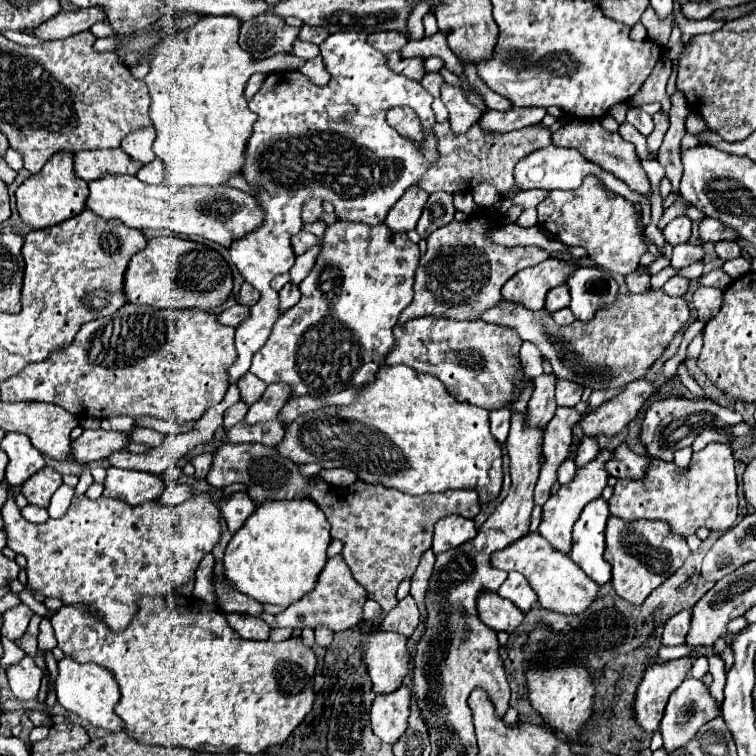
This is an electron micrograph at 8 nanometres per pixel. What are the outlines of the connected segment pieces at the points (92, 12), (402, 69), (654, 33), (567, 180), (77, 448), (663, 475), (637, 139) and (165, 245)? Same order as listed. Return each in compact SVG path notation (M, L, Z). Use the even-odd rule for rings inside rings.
M100 6L78 11L61 11L52 20L38 26L34 34L44 40L60 40L74 35L76 32L90 30L92 24L104 22L104 20L106 20L106 12Z
M390 52L390 54L386 54L386 58L388 58L388 66L396 74L402 74L402 76L412 78L416 82L424 80L424 76L426 76L424 60L420 60L420 58L402 58L400 52Z
M652 6L646 8L644 16L640 18L640 22L646 26L648 30L648 38L658 44L658 46L666 46L670 32L672 32L672 16L668 16L668 20L660 20L660 16L656 16L656 12L652 12Z
M546 146L546 148L540 148L536 152L530 152L528 156L524 156L516 168L514 168L514 178L516 178L516 192L520 190L528 190L528 188L540 188L540 190L574 190L574 188L580 188L584 176L588 174L594 174L598 176L598 180L612 192L624 196L626 200L630 202L640 202L642 204L642 212L644 212L644 226L648 226L650 222L650 212L648 212L648 202L638 196L636 192L632 192L624 182L620 182L618 178L614 178L610 172L604 172L604 168L600 168L598 164L592 164L590 160L584 160L584 156L580 156L580 152L576 152L574 148L556 148L556 146Z
M84 430L80 438L72 440L70 458L78 464L90 464L110 456L112 452L126 446L124 432L106 432L106 430Z
M708 444L704 450L694 452L686 468L678 468L674 462L652 460L644 472L644 480L618 480L614 494L608 500L610 514L622 520L664 520L672 532L680 536L696 534L700 526L726 532L734 526L738 516L736 474L732 450L726 444Z
M624 122L622 126L618 128L618 132L620 132L620 136L624 138L624 140L628 140L628 142L634 142L636 144L636 148L638 148L638 156L640 158L648 158L648 150L646 150L646 138L632 126L632 124L628 124L628 122Z
M160 236L148 240L148 246L130 260L124 274L124 294L126 302L152 308L214 310L232 294L232 272L222 254L210 246L176 236Z

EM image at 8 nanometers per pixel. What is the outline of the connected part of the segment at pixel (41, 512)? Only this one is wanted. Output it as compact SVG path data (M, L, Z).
M28 504L26 508L22 508L22 516L30 522L46 522L48 520L48 510L46 508L36 508L32 504Z

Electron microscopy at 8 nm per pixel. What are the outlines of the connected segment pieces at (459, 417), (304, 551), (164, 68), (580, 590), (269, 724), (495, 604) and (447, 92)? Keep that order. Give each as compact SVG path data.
M382 366L378 370L374 382L366 384L364 390L362 390L362 394L360 394L360 398L354 404L350 404L350 406L330 406L330 408L322 408L322 410L312 410L312 412L304 414L304 416L296 418L294 422L288 424L286 434L284 434L284 440L278 444L278 452L282 456L290 458L296 464L298 462L302 462L302 464L316 462L322 468L348 468L354 474L358 474L358 478L362 482L368 482L368 484L384 484L388 488L396 488L396 490L406 492L406 494L444 492L444 490L450 490L450 488L476 488L480 492L480 504L488 504L490 500L494 500L500 494L500 488L502 488L502 448L500 448L500 444L496 444L496 438L490 432L488 412L484 408L458 402L454 396L448 394L448 390L444 388L444 384L436 376L432 376L432 374L418 374L416 370L412 370L408 366L392 366L392 368Z
M312 498L266 500L256 506L228 542L224 574L242 594L286 608L316 586L316 578L328 560L326 548L330 542L330 524Z
M202 16L194 26L186 30L178 30L172 36L166 36L150 50L150 72L144 82L148 86L152 104L150 118L156 126L158 138L154 142L154 152L166 164L164 184L168 188L182 188L186 184L226 184L228 176L238 174L244 162L242 152L252 134L252 124L256 122L256 114L248 108L244 98L244 86L254 72L286 72L300 70L306 60L300 60L294 54L276 54L264 60L252 60L250 52L244 52L238 44L240 36L240 20L236 16Z
M528 532L528 536L524 536L524 540L516 540L516 544L496 552L496 556L492 556L492 566L506 570L506 572L516 570L516 572L524 574L524 578L528 580L528 584L534 588L536 596L540 598L538 600L540 606L552 608L554 612L560 612L560 614L584 612L590 606L590 602L596 598L596 592L598 592L598 584L594 580L590 580L588 576L584 576L584 570L578 568L570 560L570 556L556 552L536 532Z
M158 596L158 598L142 598L140 600L140 612L136 614L136 618L130 622L130 626L124 632L108 632L106 624L92 618L86 610L80 608L72 608L72 606L62 606L60 610L56 610L52 614L52 628L56 632L56 640L58 640L58 648L70 656L76 662L94 662L98 666L108 668L110 672L114 672L114 678L120 686L120 702L116 706L116 714L124 720L124 728L126 732L136 738L142 740L146 744L162 744L162 746L184 746L190 748L194 752L248 752L248 754L260 754L264 752L268 746L274 744L282 744L290 732L304 720L304 716L312 710L312 702L314 702L314 670L316 670L316 656L310 648L306 648L302 644L302 638L288 638L282 642L274 642L274 640L244 640L238 636L236 630L232 630L224 618L224 614L220 612L220 608L206 604L194 596Z
M480 592L480 600L476 600L480 622L488 628L500 632L512 632L524 618L524 614L510 602L498 596L496 592Z
M444 84L442 86L442 102L446 104L448 112L450 112L450 128L454 134L464 134L468 132L482 116L480 108L476 108L474 104L470 104L462 90Z

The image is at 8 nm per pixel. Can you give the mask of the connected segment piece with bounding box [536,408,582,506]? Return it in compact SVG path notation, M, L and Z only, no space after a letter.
M558 408L556 410L556 416L548 422L546 426L546 434L544 434L544 458L546 462L542 464L542 470L540 470L540 478L538 478L538 484L536 484L536 504L542 506L548 498L550 498L550 488L552 484L558 482L558 468L560 464L568 458L568 452L570 452L570 444L572 444L572 426L582 418L582 414L576 410L576 408Z

